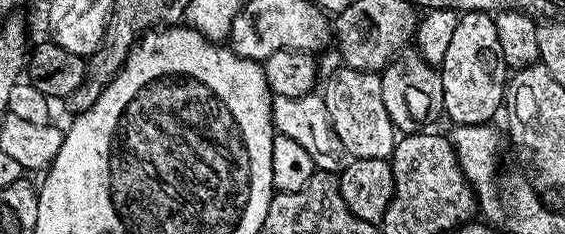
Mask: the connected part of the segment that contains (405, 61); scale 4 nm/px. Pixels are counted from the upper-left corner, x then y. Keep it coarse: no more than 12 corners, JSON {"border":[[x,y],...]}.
{"border":[[416,49],[380,72],[394,128],[442,118],[443,81]]}

